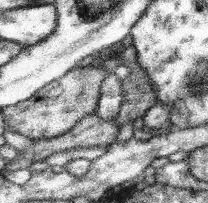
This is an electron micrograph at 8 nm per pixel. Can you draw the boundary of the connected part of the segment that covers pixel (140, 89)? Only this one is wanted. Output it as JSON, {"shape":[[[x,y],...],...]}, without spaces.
{"shape":[[[131,45],[120,51],[117,62],[131,69],[129,78],[123,82],[122,109],[116,118],[117,124],[123,126],[129,121],[137,120],[157,103],[157,89],[151,83],[149,74],[139,64],[137,52]]]}

